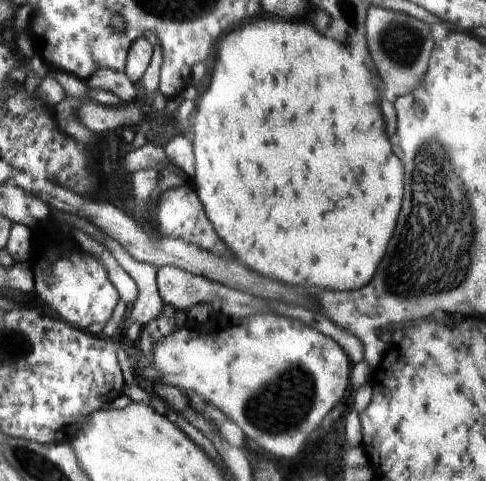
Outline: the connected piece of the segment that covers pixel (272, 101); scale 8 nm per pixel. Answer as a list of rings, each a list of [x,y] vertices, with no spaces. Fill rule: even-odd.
[[[312,10],[313,17],[303,17],[302,21],[290,22],[280,18],[258,18],[248,22],[246,26],[228,32],[218,42],[218,54],[214,72],[210,78],[208,90],[202,94],[198,102],[198,112],[194,118],[194,158],[196,158],[196,182],[198,182],[198,196],[202,200],[204,212],[212,222],[216,234],[228,246],[228,250],[252,270],[272,276],[290,286],[304,286],[304,288],[328,288],[328,290],[358,290],[366,286],[372,276],[376,274],[378,262],[384,258],[388,240],[392,238],[394,224],[402,204],[402,180],[404,170],[400,160],[394,156],[388,136],[396,132],[396,112],[394,106],[386,98],[378,98],[378,84],[380,78],[366,76],[366,68],[358,64],[350,52],[340,46],[338,42],[330,42],[324,34],[324,28],[314,26],[318,20],[318,11]],[[318,64],[322,74],[328,74],[330,80],[318,80]]]

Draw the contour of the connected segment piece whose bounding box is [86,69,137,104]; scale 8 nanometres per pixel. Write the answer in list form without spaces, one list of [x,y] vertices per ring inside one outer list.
[[[99,69],[86,80],[90,89],[108,91],[123,100],[124,103],[133,103],[137,99],[137,88],[126,72],[116,72],[108,69]]]

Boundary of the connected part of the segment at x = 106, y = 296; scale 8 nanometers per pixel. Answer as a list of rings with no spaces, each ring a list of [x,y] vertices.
[[[63,238],[51,244],[56,246],[50,246],[50,251],[37,260],[33,269],[35,294],[73,327],[88,331],[91,324],[106,324],[120,298],[103,265],[84,250],[84,241]]]

